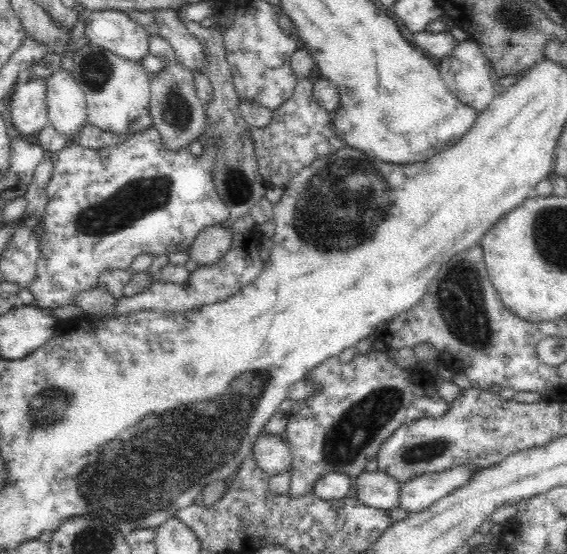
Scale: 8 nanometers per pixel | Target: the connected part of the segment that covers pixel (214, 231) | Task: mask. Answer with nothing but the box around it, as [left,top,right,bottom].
[189,224,233,266]

